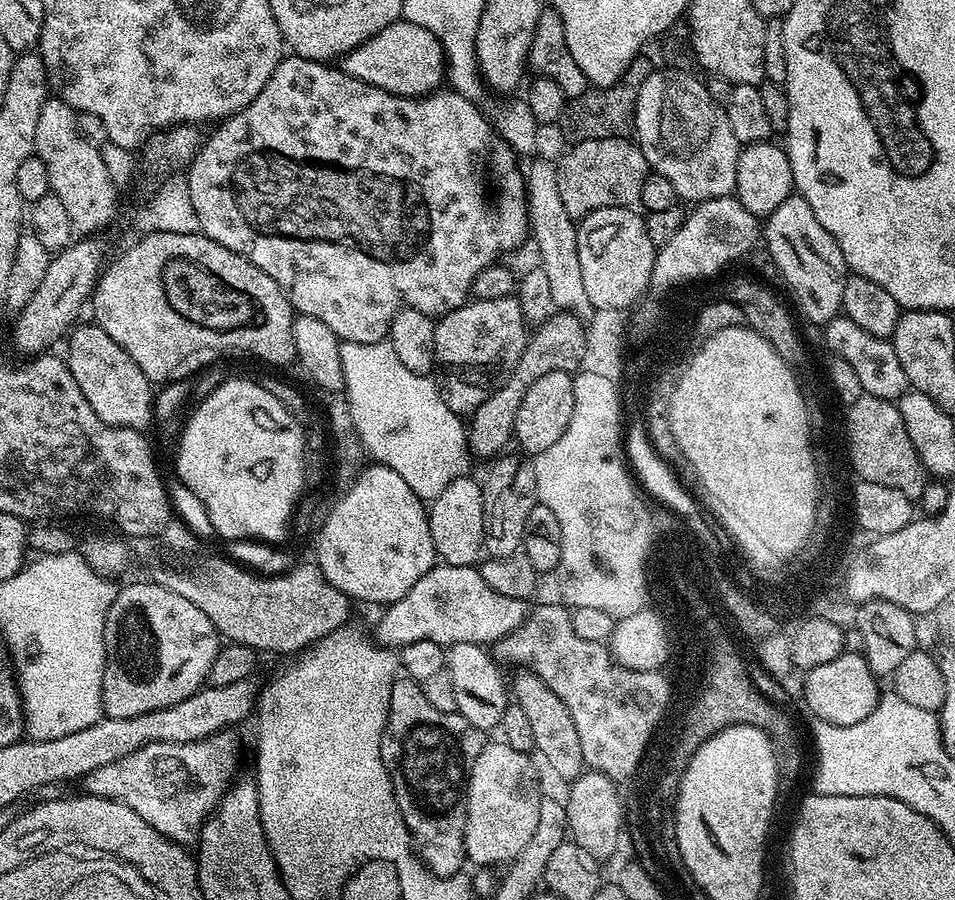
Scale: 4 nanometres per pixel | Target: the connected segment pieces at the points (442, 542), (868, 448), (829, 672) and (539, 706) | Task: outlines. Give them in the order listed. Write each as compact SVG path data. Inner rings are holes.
M465 474L454 478L454 482L450 482L450 486L446 486L446 490L442 490L442 494L438 494L430 501L430 507L427 509L428 529L430 530L430 538L434 542L434 550L437 557L450 566L475 565L481 559L482 549L486 544L484 539L484 522L486 519L484 488L482 484L476 480L471 480L470 477L471 475Z
M877 396L860 400L852 409L849 431L852 440L852 456L856 468L879 485L893 490L902 490L902 494L918 498L926 483L926 473L922 462L916 457L914 442L910 442L910 434L906 430L906 422L902 422L899 407L891 400L883 400Z
M843 651L832 662L807 669L805 676L808 677L804 680L804 700L808 703L809 710L813 712L811 715L817 720L825 720L834 726L854 726L854 722L862 722L862 718L866 718L866 714L874 710L876 701L882 695L881 689L876 689L878 677L870 670L868 661L858 653Z
M521 668L513 673L510 676L510 696L515 707L517 704L524 715L524 724L532 735L533 746L552 767L554 775L561 776L564 782L575 780L585 771L586 765L582 758L582 742L574 727L574 718L570 718L570 710L566 710L562 698L558 698L558 694L554 694L554 690L550 690L550 686L546 686L546 682L542 682L542 678L538 678L538 674L534 674L529 668Z

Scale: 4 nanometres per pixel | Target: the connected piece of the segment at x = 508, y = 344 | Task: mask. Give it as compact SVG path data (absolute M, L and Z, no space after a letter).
M515 295L473 299L439 317L434 324L432 354L435 363L444 367L442 395L449 410L471 414L486 398L497 395L514 366L518 366L529 335L529 321L525 320L524 309Z

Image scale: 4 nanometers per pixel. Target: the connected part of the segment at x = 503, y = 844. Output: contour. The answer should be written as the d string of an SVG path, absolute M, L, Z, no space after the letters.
M485 743L482 754L474 762L468 775L468 801L466 802L466 818L462 825L462 851L469 861L476 866L507 865L518 854L522 854L534 830L538 827L538 810L542 793L536 785L536 772L524 752L511 748L508 744Z

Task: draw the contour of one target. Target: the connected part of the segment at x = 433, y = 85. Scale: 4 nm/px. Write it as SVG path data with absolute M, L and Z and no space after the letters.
M401 18L339 57L338 67L350 78L378 86L395 96L418 97L441 87L446 76L446 57L444 48L428 30Z

